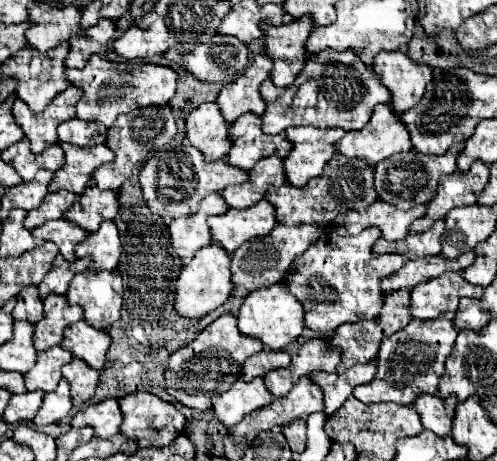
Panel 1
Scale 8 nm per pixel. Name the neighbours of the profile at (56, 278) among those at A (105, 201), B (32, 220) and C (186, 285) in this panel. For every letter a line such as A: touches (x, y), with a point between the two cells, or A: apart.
A: apart
B: apart
C: apart

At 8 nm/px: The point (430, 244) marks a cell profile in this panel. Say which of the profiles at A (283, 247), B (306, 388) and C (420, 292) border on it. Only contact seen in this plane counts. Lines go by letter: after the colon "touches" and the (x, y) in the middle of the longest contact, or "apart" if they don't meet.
A: apart
B: apart
C: apart

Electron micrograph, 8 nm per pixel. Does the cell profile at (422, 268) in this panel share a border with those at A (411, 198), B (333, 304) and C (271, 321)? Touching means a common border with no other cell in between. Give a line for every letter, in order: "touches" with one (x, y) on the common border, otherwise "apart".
A: apart
B: touches (390, 274)
C: apart

